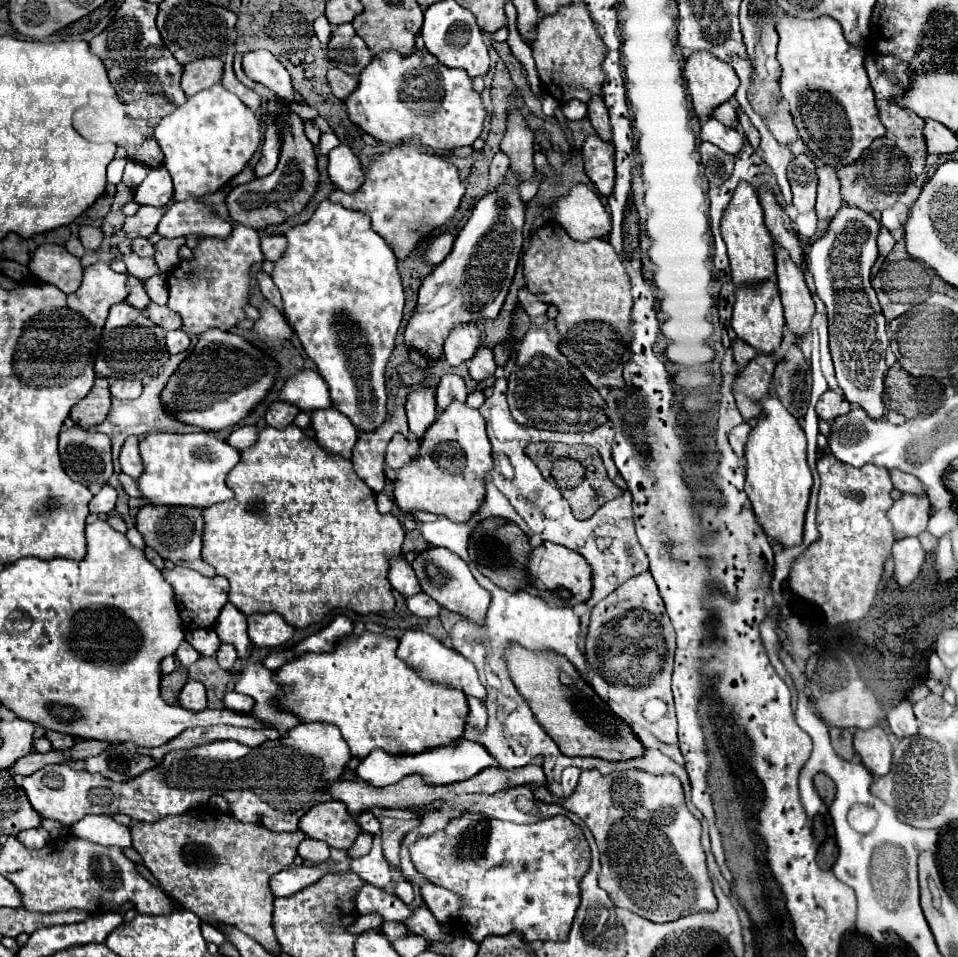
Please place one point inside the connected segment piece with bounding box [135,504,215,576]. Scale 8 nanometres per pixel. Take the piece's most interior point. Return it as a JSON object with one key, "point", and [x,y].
{"point":[174,533]}

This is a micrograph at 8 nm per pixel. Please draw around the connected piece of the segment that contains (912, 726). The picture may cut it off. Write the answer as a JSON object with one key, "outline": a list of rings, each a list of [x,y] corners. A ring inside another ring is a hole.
{"outline":[[[903,700],[895,708],[891,708],[887,714],[887,720],[889,720],[891,732],[899,738],[905,738],[905,736],[911,736],[917,732],[917,718],[913,714],[913,706],[907,700]]]}

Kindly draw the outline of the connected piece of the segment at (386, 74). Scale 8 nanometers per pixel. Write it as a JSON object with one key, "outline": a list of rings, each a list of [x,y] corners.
{"outline":[[[395,50],[385,52],[385,56],[373,56],[373,60],[359,74],[357,88],[345,98],[345,106],[349,120],[377,140],[391,142],[393,146],[417,134],[423,144],[443,152],[451,152],[459,146],[471,146],[483,132],[483,122],[487,116],[483,98],[479,92],[473,90],[473,80],[467,76],[467,72],[461,68],[445,68],[427,50],[415,50],[409,56],[403,56]]]}

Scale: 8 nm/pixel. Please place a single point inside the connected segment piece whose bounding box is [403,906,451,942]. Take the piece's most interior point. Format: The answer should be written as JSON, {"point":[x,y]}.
{"point":[422,922]}

